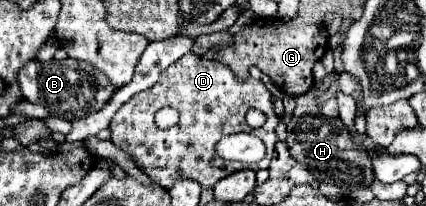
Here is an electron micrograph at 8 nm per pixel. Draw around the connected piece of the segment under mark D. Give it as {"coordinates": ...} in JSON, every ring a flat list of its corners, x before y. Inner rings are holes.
{"coordinates":[[189,52,171,66,167,66,149,90,139,92,129,102,125,102,111,118,109,130,111,142,117,148,125,150,127,156,135,162,135,166,143,170,161,188,169,190,177,180,183,178,195,180,203,188,213,188,219,180,243,168,241,162,227,162,219,158,215,154,215,142,227,134,249,132,261,138,267,148,265,158,259,164,253,164,251,170,269,168,277,142,275,126,279,124,279,120,281,118,273,112,271,94,263,82,253,82,251,78,241,82,227,66,219,64,217,60,205,60],[165,106,177,108,181,120,179,124,161,130,155,124,155,112],[249,108,259,108,267,116,267,122,261,128,247,126,245,114]]}

